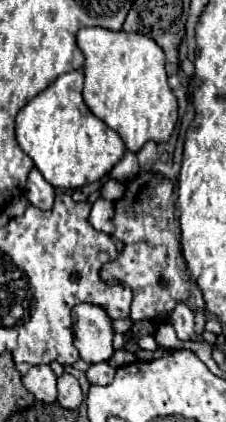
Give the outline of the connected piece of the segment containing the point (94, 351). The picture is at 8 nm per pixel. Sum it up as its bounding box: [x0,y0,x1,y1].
[74,303,112,365]

